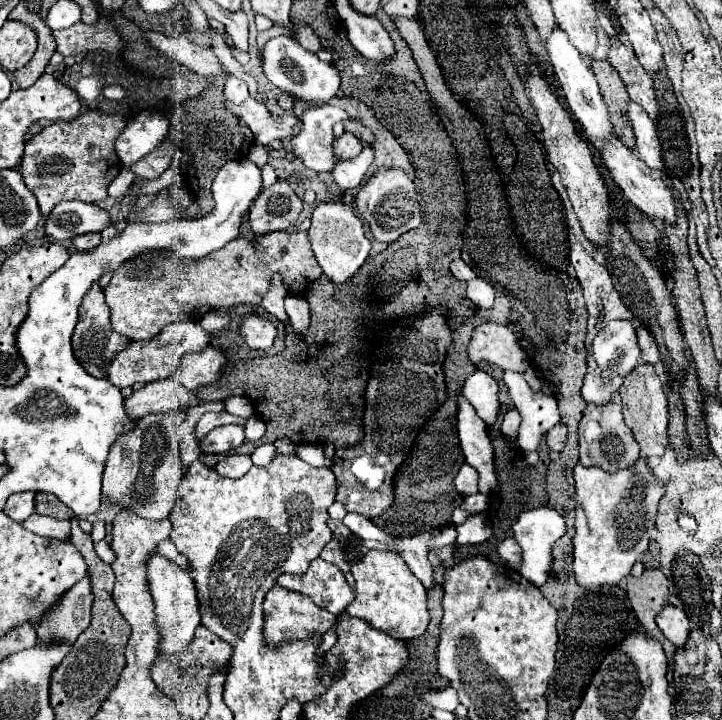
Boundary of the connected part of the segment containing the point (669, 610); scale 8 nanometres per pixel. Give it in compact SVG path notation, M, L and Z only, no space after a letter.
M664 605L664 609L656 615L656 625L664 633L664 637L670 639L676 647L682 647L686 643L690 633L690 623L680 607Z

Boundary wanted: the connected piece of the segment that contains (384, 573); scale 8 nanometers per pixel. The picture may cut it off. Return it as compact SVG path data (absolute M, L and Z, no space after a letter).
M370 549L360 563L352 565L352 575L356 579L356 599L346 609L350 615L368 621L374 629L380 629L394 639L410 641L424 635L430 621L426 589L416 575L412 575L402 557L380 549Z

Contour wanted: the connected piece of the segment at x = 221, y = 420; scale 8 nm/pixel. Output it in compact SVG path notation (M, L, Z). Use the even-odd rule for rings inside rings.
M226 411L222 413L206 413L198 425L196 425L196 439L202 439L210 429L218 427L218 425L226 425L226 423L238 423L238 425L246 425L246 419L240 419L240 417L234 417Z

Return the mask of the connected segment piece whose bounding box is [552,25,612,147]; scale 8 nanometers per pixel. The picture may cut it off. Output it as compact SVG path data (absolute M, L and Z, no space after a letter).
M556 25L556 31L552 31L552 67L554 67L554 73L564 89L566 101L568 101L570 109L574 111L578 123L582 125L582 129L590 137L590 141L600 147L606 141L608 133L612 131L612 123L608 119L604 99L600 95L598 83L590 71L588 61L572 47L572 43L568 43L568 35L564 35L564 31L558 25Z

